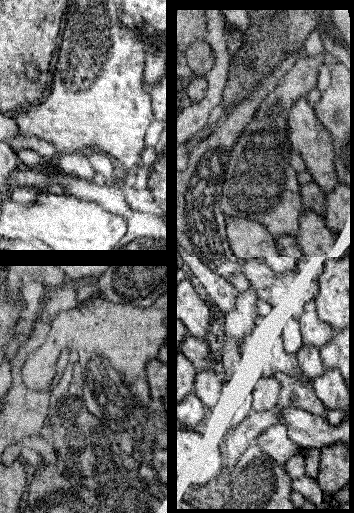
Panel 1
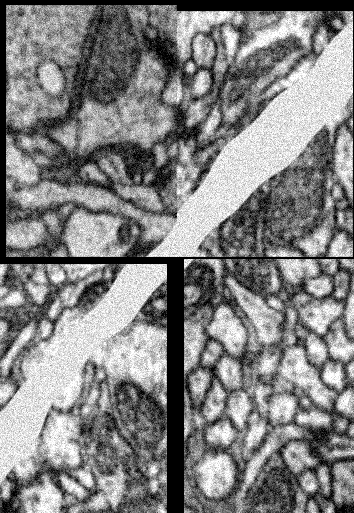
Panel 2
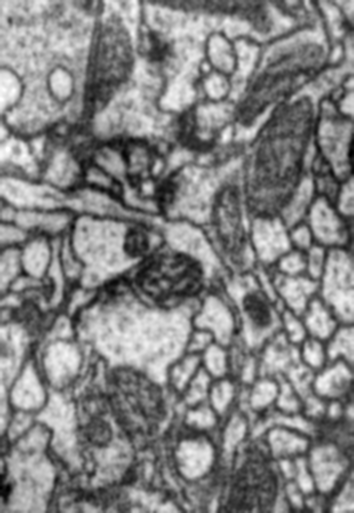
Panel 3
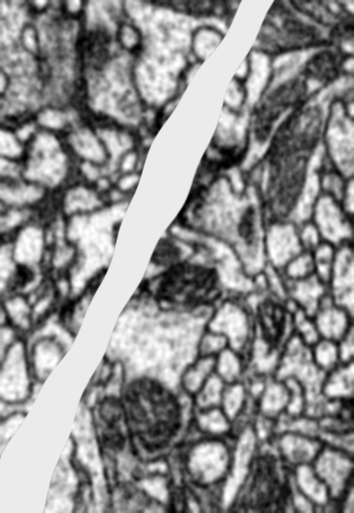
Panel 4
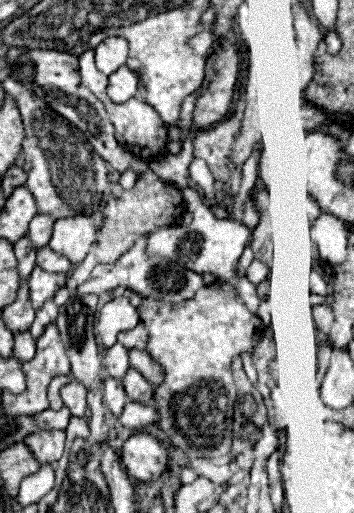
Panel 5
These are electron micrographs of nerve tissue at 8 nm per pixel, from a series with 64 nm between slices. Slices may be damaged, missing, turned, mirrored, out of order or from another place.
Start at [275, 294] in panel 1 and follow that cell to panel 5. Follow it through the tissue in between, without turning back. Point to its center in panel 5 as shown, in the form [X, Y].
[42, 285]

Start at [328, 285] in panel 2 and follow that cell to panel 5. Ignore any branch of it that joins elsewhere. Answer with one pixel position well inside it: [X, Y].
[47, 260]

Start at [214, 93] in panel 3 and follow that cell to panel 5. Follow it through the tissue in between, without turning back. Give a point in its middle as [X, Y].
[121, 86]

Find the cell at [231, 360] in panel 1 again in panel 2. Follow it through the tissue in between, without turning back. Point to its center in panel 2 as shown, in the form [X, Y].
[263, 392]

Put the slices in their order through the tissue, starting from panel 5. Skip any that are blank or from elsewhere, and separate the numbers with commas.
5, 4, 3, 2, 1

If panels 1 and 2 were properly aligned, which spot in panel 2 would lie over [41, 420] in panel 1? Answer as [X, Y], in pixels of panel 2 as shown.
[70, 442]

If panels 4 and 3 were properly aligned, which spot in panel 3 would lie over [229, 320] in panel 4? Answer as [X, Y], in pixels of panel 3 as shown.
[216, 314]

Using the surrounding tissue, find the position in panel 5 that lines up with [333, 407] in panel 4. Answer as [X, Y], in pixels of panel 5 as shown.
[15, 404]

